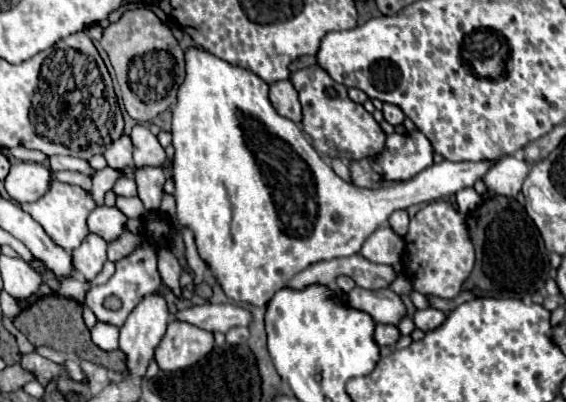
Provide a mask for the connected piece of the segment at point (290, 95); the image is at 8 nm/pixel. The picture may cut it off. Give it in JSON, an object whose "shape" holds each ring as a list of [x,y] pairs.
{"shape":[[[280,80],[270,86],[270,102],[278,114],[294,120],[296,124],[302,122],[302,104],[290,80]]]}

